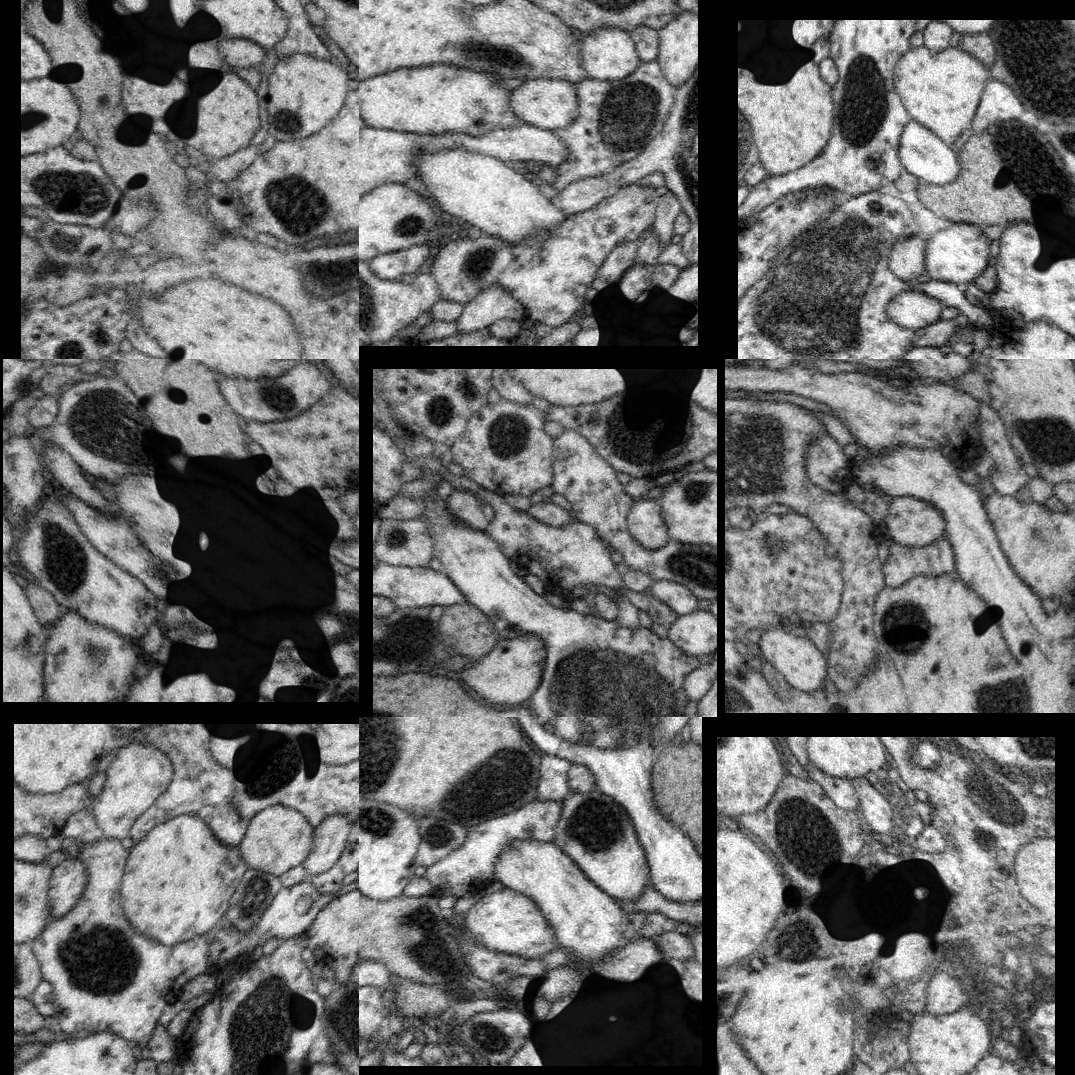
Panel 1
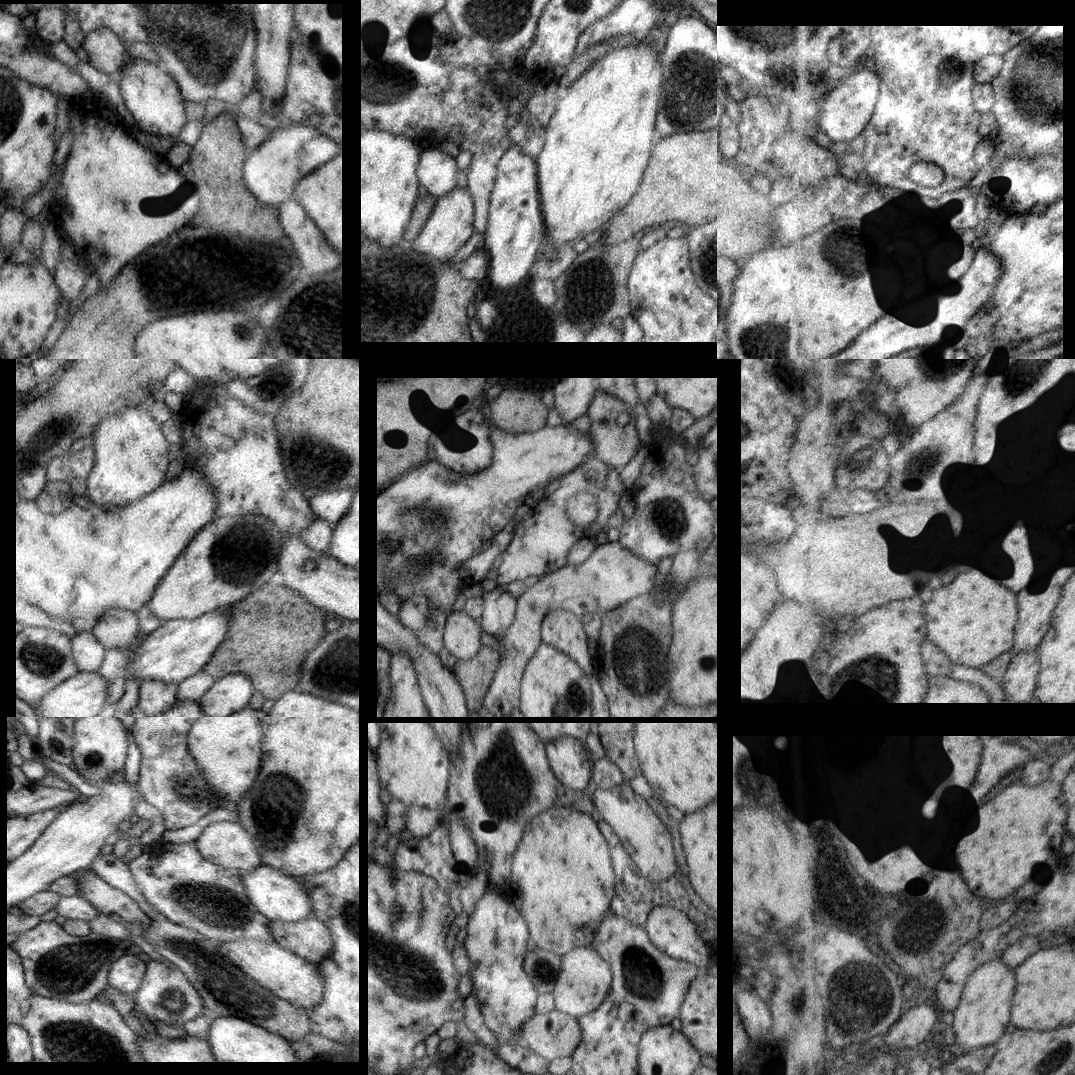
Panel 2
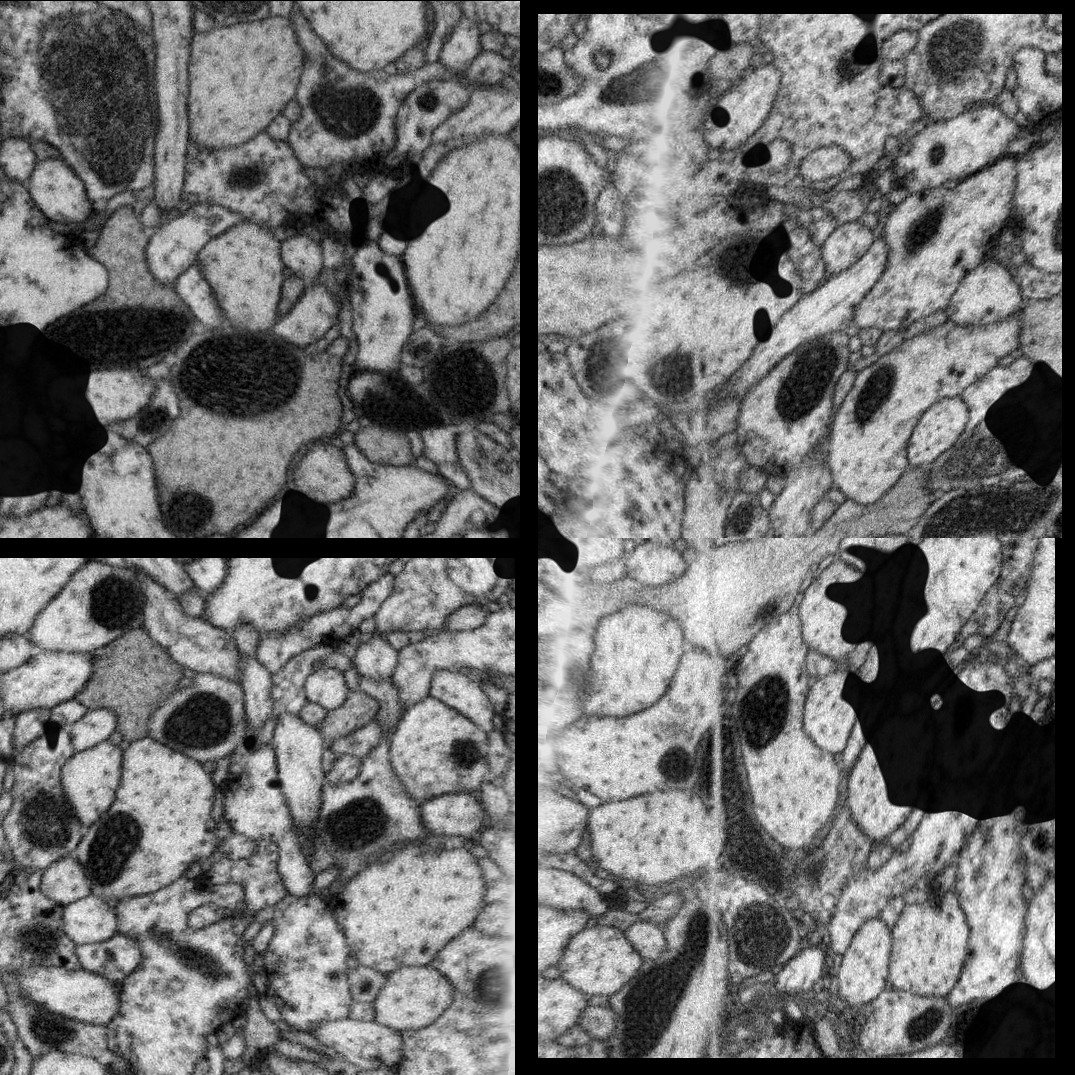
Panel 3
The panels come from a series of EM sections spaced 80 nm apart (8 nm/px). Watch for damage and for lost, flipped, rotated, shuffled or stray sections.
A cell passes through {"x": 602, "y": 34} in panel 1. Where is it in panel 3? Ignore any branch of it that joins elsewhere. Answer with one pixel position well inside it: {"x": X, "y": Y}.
{"x": 88, "y": 922}

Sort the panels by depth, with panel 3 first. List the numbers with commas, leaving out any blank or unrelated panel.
3, 2, 1

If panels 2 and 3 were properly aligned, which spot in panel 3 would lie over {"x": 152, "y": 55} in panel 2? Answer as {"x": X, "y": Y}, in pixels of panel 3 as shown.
{"x": 66, "y": 158}

